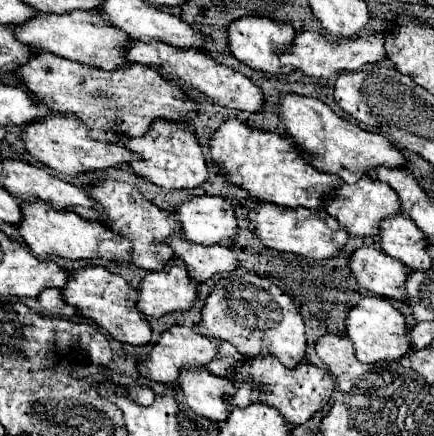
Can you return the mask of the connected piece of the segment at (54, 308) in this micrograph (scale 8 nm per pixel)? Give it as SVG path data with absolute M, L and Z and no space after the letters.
M57 288L43 290L39 294L39 304L43 306L43 314L49 314L49 316L65 316L65 318L71 318L71 316L77 314L77 310L65 302L63 294Z

